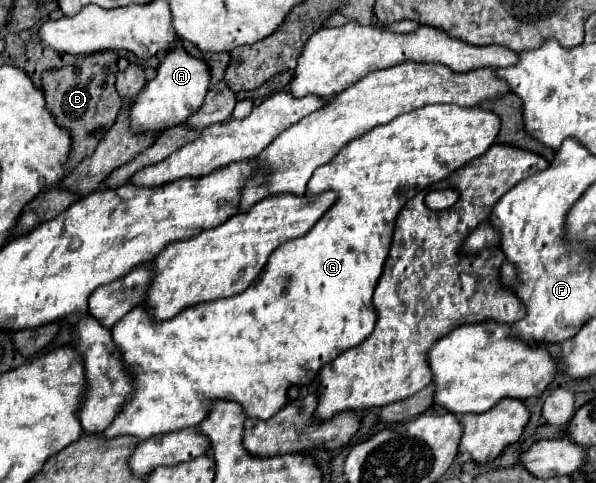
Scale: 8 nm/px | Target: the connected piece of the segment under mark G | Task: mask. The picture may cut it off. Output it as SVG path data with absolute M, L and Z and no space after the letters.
M456 104L424 106L376 126L356 142L344 146L344 150L332 158L334 162L314 170L306 194L318 196L332 190L338 194L338 200L308 234L284 242L270 254L256 282L242 294L188 306L174 318L158 324L154 324L142 306L130 310L114 326L114 344L120 348L124 364L134 372L136 394L102 436L136 436L146 440L156 434L198 426L208 416L214 400L238 402L252 418L272 418L272 414L288 404L290 386L310 384L324 364L372 334L378 320L372 294L390 250L396 216L404 204L420 190L448 180L452 172L464 168L480 154L486 154L498 132L500 118L494 112L478 106L460 108Z

